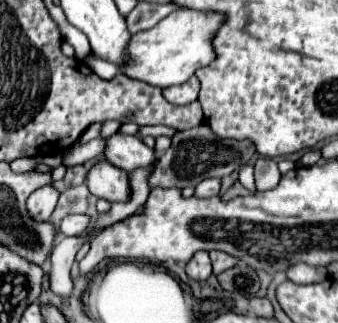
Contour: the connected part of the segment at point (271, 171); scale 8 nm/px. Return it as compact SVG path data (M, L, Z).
M258 158L254 164L254 178L256 178L256 190L272 190L280 182L280 170L274 160Z

